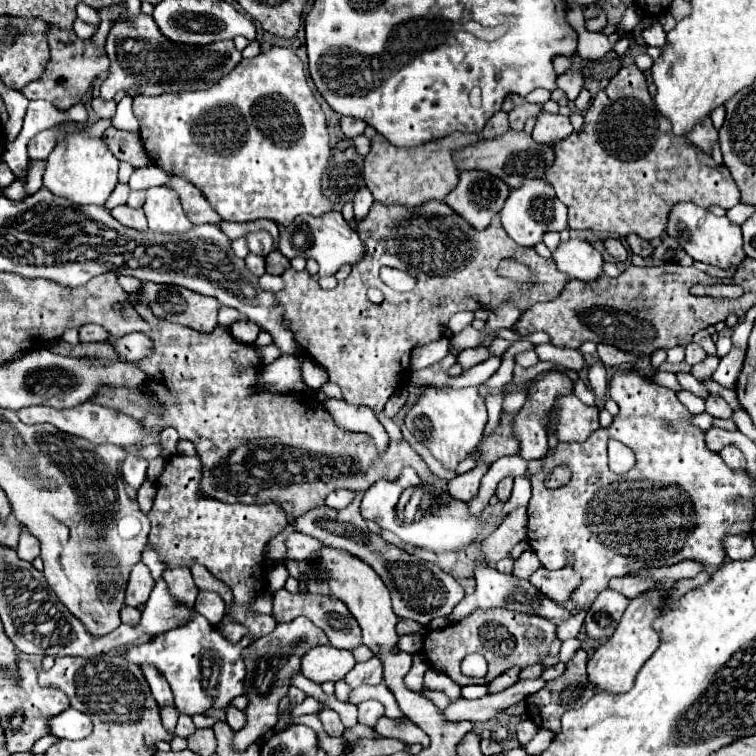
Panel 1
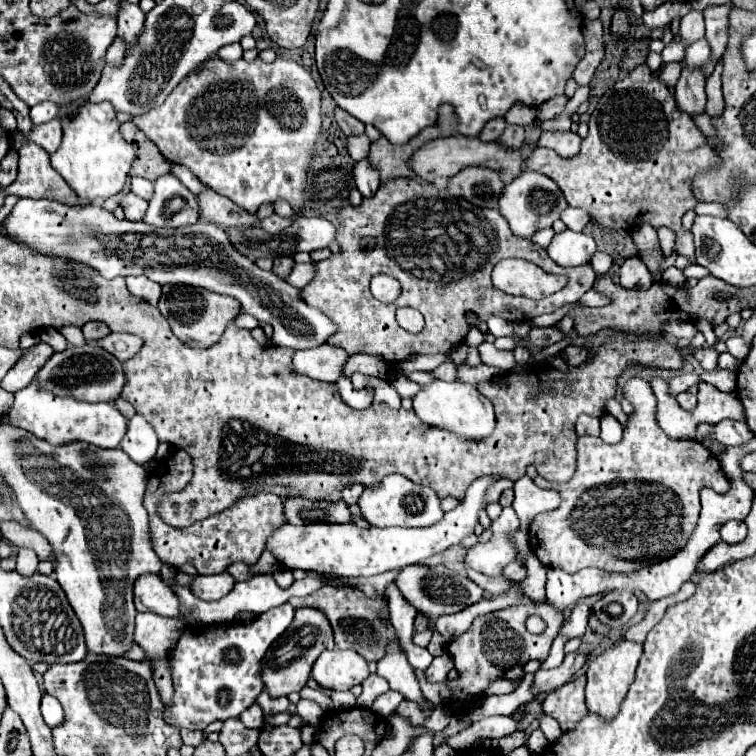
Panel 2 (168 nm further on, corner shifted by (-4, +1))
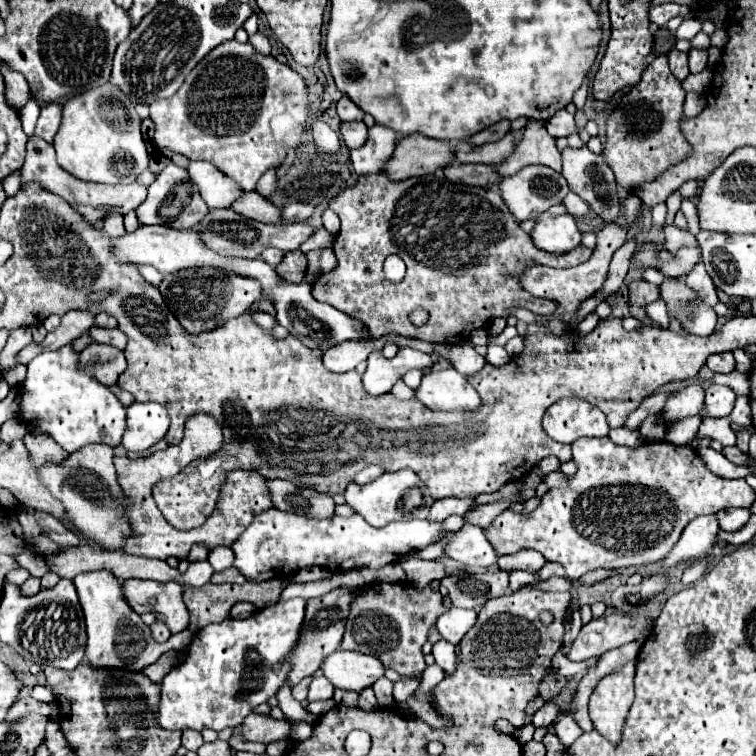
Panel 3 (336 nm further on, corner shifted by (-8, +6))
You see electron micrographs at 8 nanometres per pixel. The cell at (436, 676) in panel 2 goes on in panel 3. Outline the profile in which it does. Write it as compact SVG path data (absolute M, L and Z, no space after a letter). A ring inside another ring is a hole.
M431 665L431 667L427 667L427 669L423 671L423 675L421 675L421 685L419 685L419 689L415 691L413 697L421 699L421 701L427 701L429 691L431 691L437 683L441 683L443 677L445 677L445 671L443 671L439 665Z

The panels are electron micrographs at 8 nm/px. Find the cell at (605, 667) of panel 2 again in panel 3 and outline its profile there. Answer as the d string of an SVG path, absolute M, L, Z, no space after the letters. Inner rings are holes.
M629 661L621 671L601 679L589 699L589 715L595 729L613 745L621 741L621 729L635 697L633 675L635 661Z

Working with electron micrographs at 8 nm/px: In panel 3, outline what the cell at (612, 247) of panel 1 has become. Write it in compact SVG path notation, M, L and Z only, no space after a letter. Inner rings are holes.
M637 279L629 285L629 311L631 311L631 317L635 317L639 321L639 327L651 325L651 319L645 313L645 305L649 305L657 299L659 299L657 285L645 283L641 279Z

